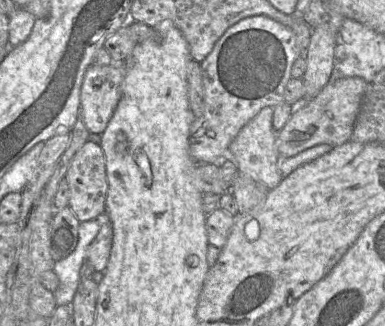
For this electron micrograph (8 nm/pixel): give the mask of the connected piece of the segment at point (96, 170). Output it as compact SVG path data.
M88 140L74 155L65 179L69 185L69 207L80 222L94 220L105 213L108 181L106 160L101 145Z

